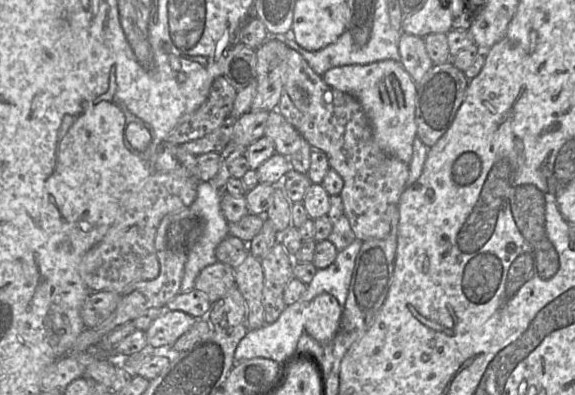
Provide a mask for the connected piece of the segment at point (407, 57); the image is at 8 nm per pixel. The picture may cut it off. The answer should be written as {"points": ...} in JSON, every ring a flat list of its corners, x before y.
{"points":[[401,33,398,43,400,64,415,84,433,67,422,37]]}

